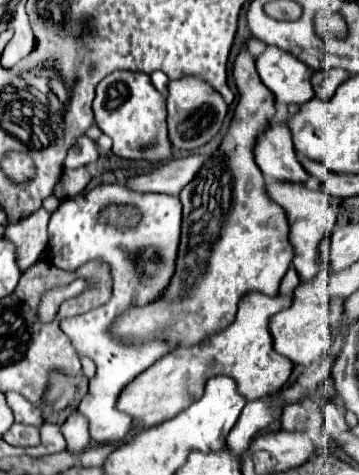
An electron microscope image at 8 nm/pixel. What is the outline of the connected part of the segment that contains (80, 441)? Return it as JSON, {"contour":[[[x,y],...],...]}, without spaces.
{"contour":[[[78,411],[68,417],[68,421],[60,427],[60,431],[62,431],[64,439],[66,439],[66,449],[72,454],[82,452],[90,445],[88,421],[86,421],[84,415],[80,415]]]}

